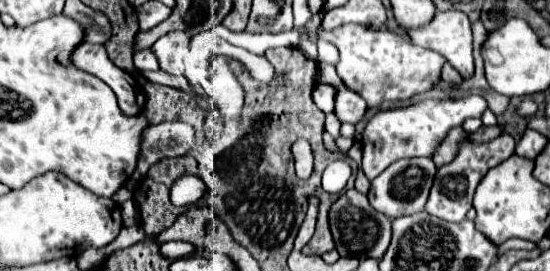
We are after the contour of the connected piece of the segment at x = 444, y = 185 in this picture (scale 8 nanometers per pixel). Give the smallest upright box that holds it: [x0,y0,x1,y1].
[425,133,515,223]

